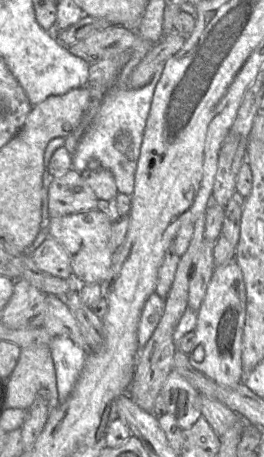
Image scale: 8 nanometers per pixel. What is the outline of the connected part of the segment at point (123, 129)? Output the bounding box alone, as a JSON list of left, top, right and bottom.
[72,64,165,196]

